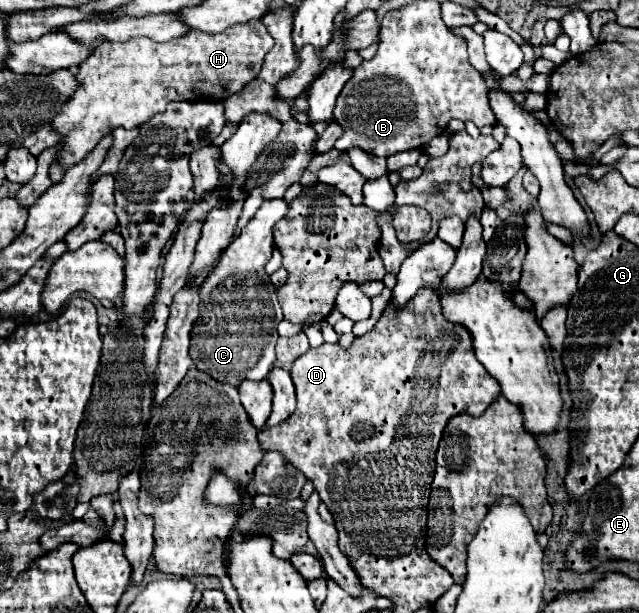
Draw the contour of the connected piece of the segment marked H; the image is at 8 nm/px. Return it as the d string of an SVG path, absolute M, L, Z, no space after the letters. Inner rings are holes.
M249 20L245 24L237 24L227 28L221 34L207 32L189 32L189 36L181 40L173 40L167 44L151 42L149 38L133 38L129 42L107 42L93 50L93 54L79 66L75 74L81 86L75 90L69 102L65 102L63 110L55 116L53 128L63 134L65 152L57 156L63 166L81 162L89 150L111 130L111 128L135 128L151 120L155 114L165 112L165 106L173 100L213 100L223 102L233 94L239 94L259 72L263 66L265 54L275 46L271 34L263 26L261 20Z

